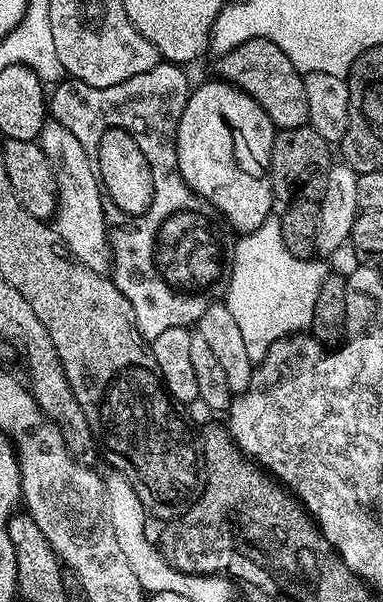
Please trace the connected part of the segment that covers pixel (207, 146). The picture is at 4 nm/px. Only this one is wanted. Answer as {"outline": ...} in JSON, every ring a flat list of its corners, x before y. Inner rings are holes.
{"outline":[[223,80,204,82,193,89,176,129,176,155,182,180,215,208,241,235,258,228,273,213,272,145,278,133,270,116,246,92]]}

